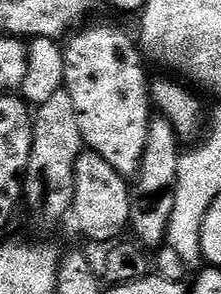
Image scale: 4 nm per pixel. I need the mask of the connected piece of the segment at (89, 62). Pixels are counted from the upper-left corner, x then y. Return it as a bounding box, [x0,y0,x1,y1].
[62,24,153,178]

